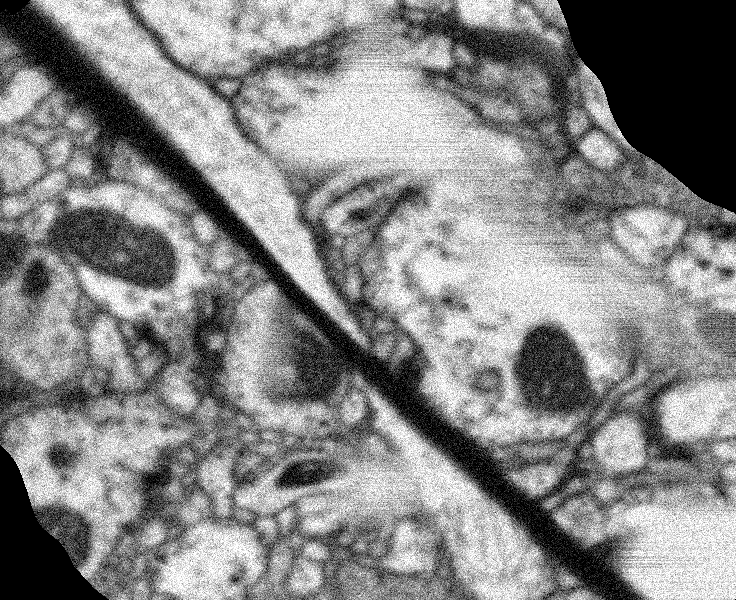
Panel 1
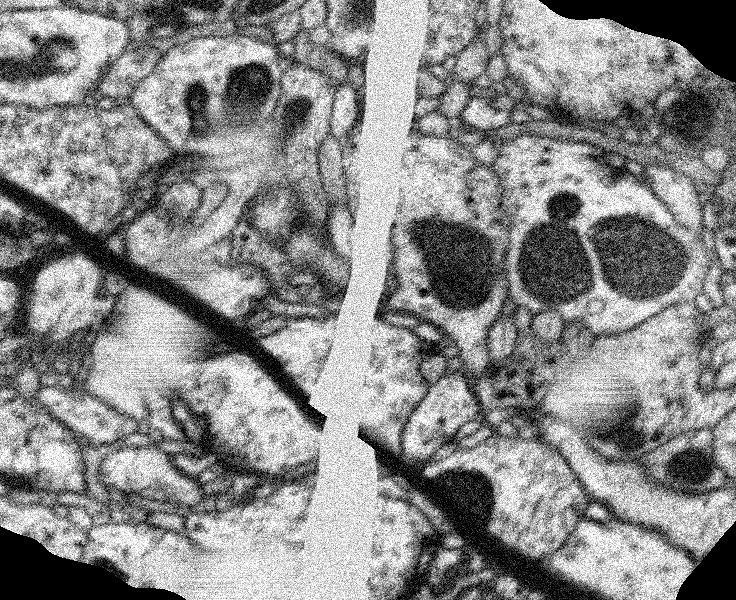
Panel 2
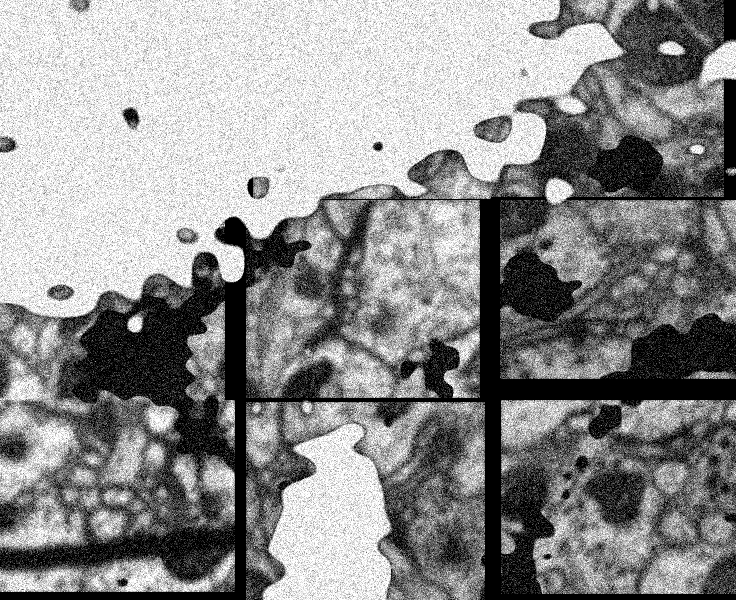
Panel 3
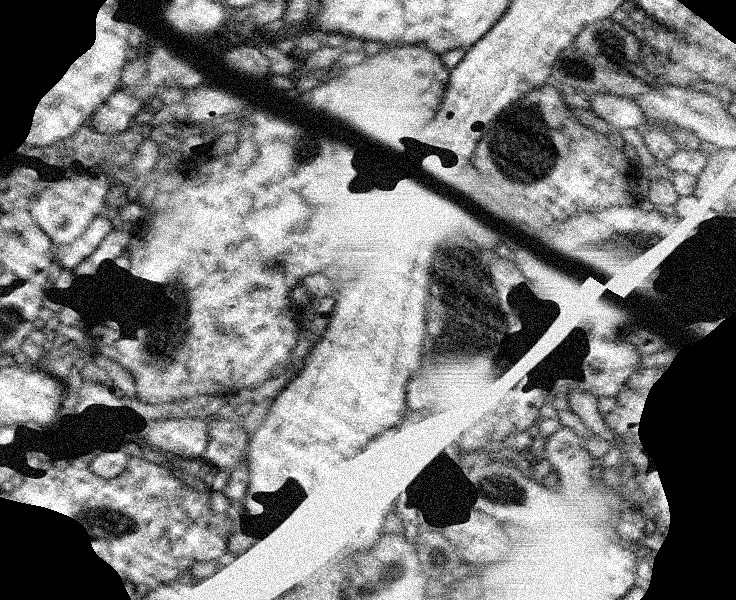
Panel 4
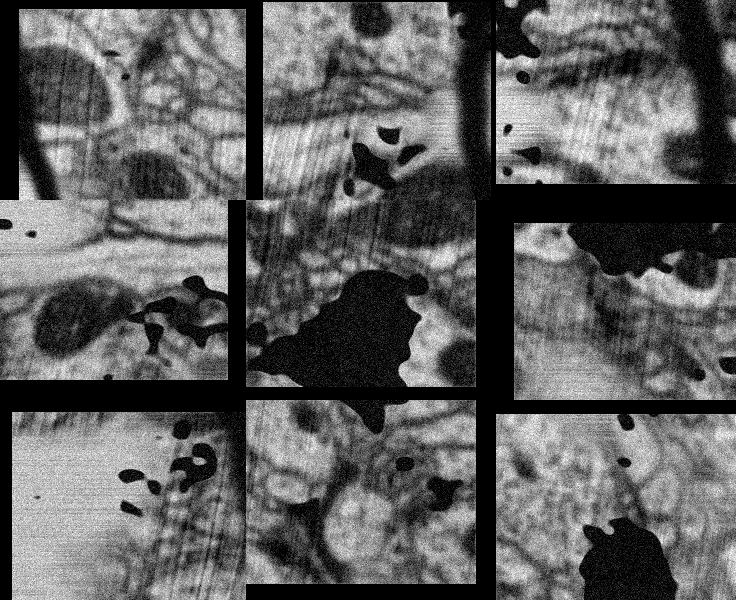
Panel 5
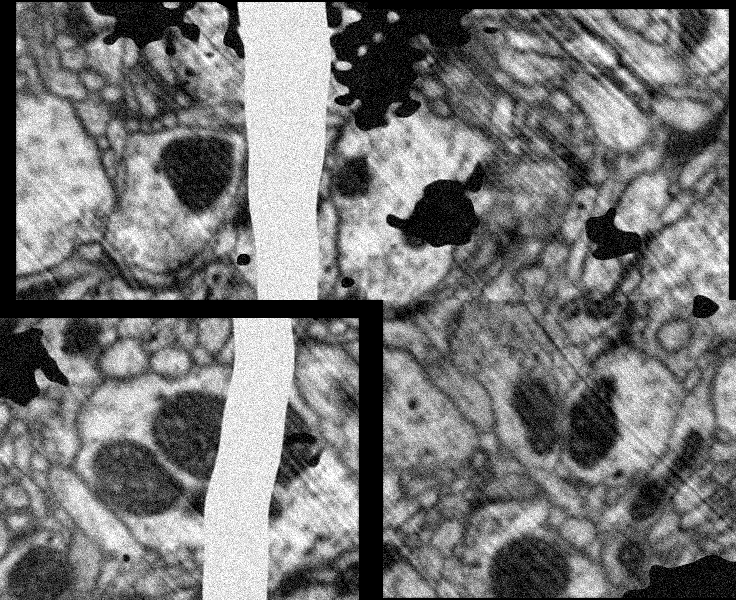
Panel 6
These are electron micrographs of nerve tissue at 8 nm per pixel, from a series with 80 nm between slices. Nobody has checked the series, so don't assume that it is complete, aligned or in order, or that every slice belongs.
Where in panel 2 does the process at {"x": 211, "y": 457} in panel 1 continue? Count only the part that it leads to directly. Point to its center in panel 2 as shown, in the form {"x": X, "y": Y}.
{"x": 479, "y": 112}

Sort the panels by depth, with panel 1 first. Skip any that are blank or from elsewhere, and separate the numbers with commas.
1, 4, 5, 2, 3, 6

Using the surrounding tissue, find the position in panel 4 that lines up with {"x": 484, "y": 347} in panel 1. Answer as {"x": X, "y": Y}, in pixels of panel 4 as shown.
{"x": 225, "y": 299}

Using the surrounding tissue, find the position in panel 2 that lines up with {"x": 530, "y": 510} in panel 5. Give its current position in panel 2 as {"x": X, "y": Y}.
{"x": 41, "y": 150}

